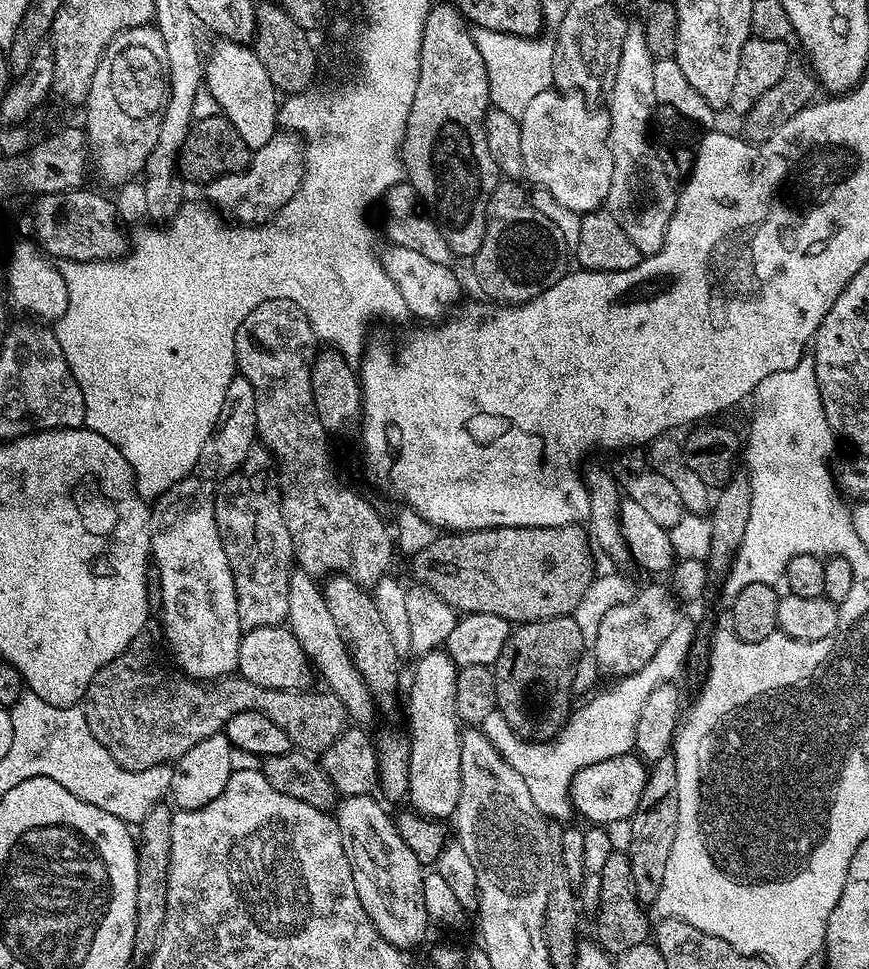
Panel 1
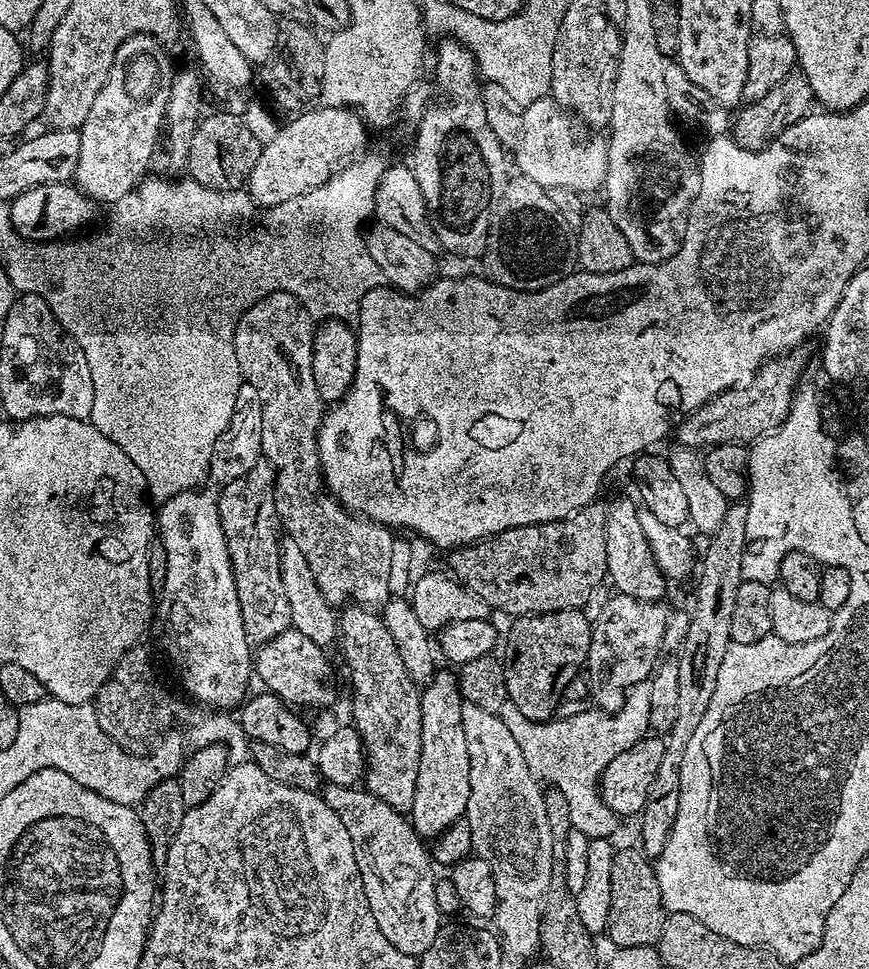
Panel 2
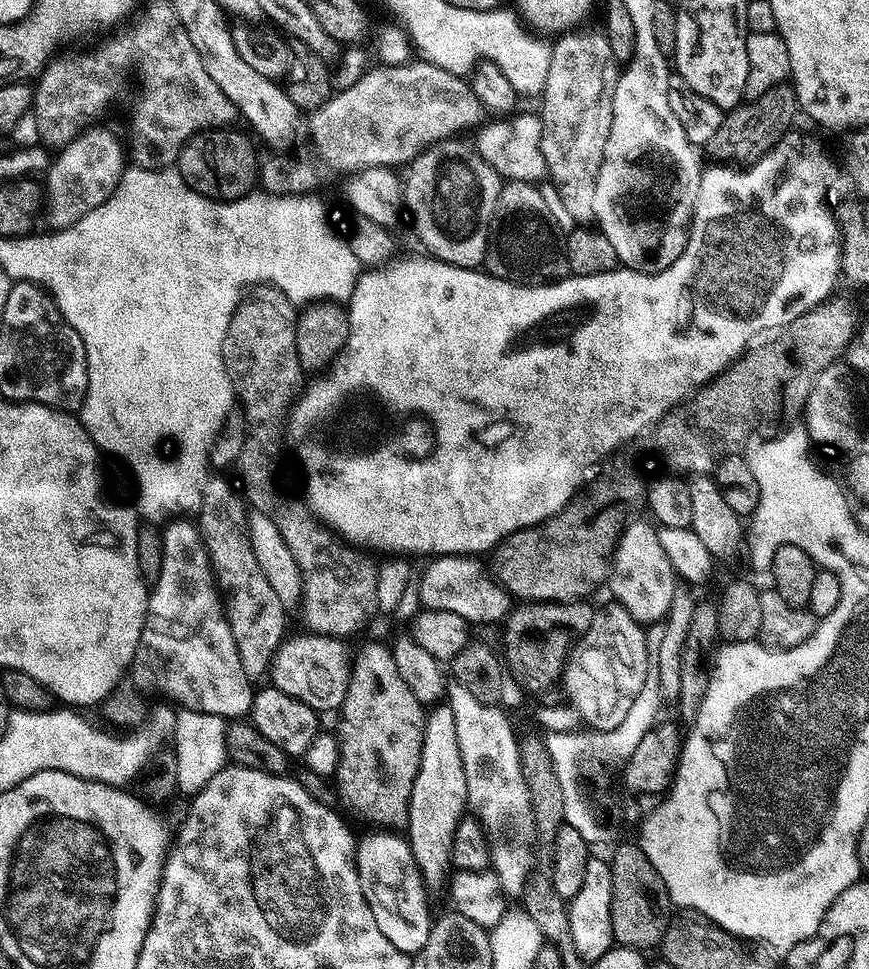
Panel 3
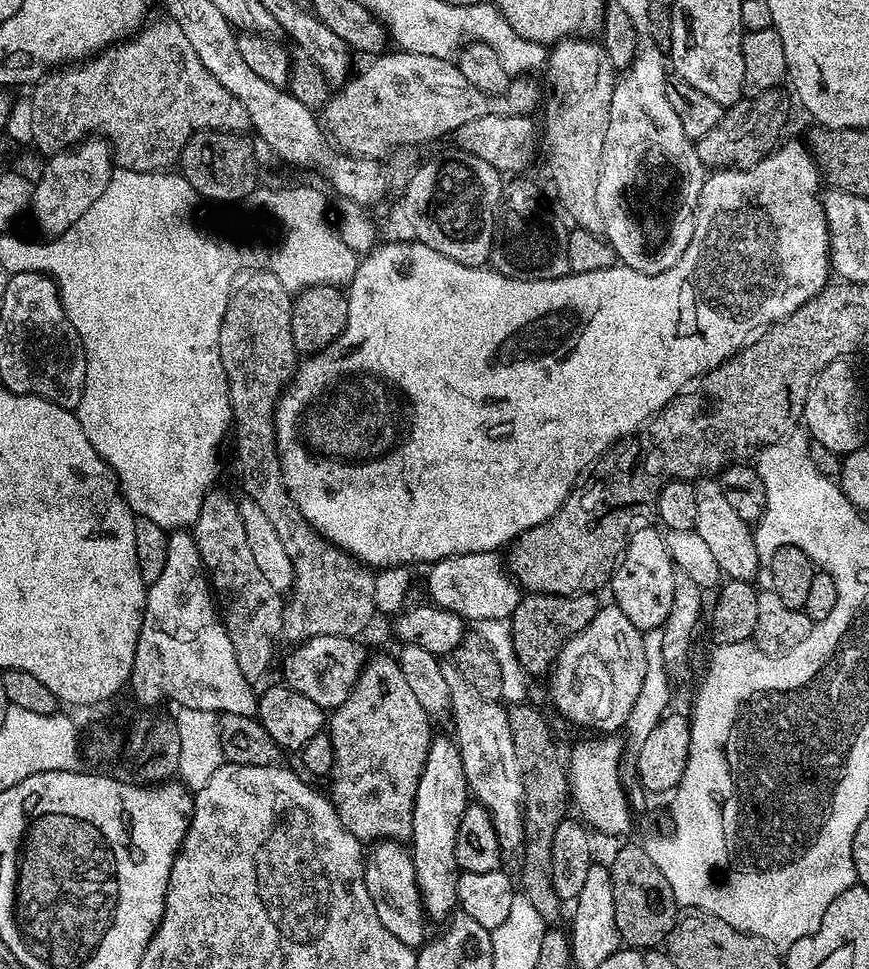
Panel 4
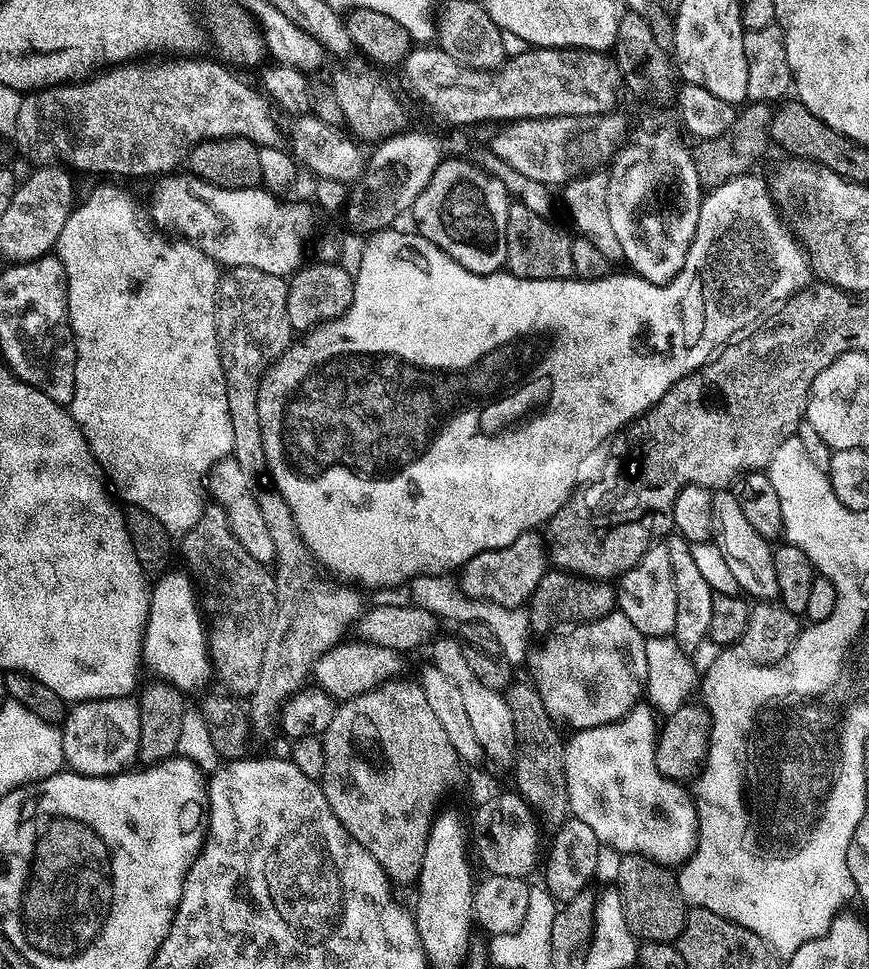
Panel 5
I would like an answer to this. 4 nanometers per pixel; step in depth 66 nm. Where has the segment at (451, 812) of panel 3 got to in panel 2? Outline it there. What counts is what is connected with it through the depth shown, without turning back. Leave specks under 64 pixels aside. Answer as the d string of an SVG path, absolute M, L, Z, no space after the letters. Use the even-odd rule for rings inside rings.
M437 671L420 694L422 708L422 748L418 762L418 782L410 821L423 838L437 838L464 816L470 798L470 754L466 754L466 730L462 730L462 706L457 673Z

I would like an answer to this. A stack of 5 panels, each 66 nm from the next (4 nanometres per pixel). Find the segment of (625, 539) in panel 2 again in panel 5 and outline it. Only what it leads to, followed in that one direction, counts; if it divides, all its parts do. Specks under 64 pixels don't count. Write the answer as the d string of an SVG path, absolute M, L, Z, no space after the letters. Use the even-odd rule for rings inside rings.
M654 542L639 561L619 577L617 609L633 623L644 637L660 637L672 634L676 616L676 594L673 570L665 543Z

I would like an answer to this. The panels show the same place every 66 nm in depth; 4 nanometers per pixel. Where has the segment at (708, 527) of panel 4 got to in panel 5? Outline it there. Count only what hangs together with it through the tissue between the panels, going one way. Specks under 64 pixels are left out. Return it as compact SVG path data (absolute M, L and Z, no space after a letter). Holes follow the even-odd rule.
M716 490L712 495L712 535L711 539L722 552L726 566L730 566L734 574L734 582L738 582L740 592L755 598L757 601L775 601L778 597L778 578L774 574L773 545L750 522L746 514L742 514L742 506L738 506L738 498L730 490Z

